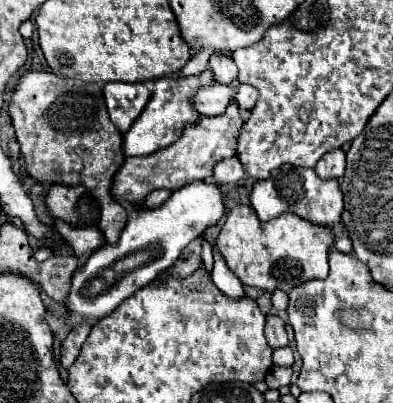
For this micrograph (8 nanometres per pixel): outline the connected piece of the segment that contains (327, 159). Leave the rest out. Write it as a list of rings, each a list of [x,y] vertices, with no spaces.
[[[334,149],[332,153],[326,153],[314,167],[314,173],[320,175],[322,179],[340,179],[344,175],[344,151],[342,149]]]

